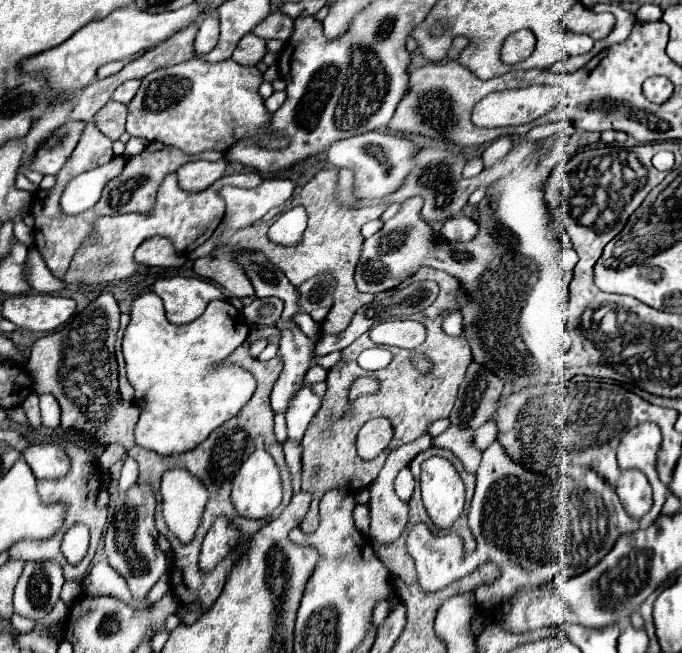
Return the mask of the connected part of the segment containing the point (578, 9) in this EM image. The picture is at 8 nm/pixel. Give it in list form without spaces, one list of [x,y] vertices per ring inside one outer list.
[[[577,3],[573,9],[569,9],[569,13],[565,13],[563,25],[573,33],[585,33],[593,41],[601,41],[615,27],[615,17],[611,13],[593,13],[591,9],[585,9],[581,3]]]

